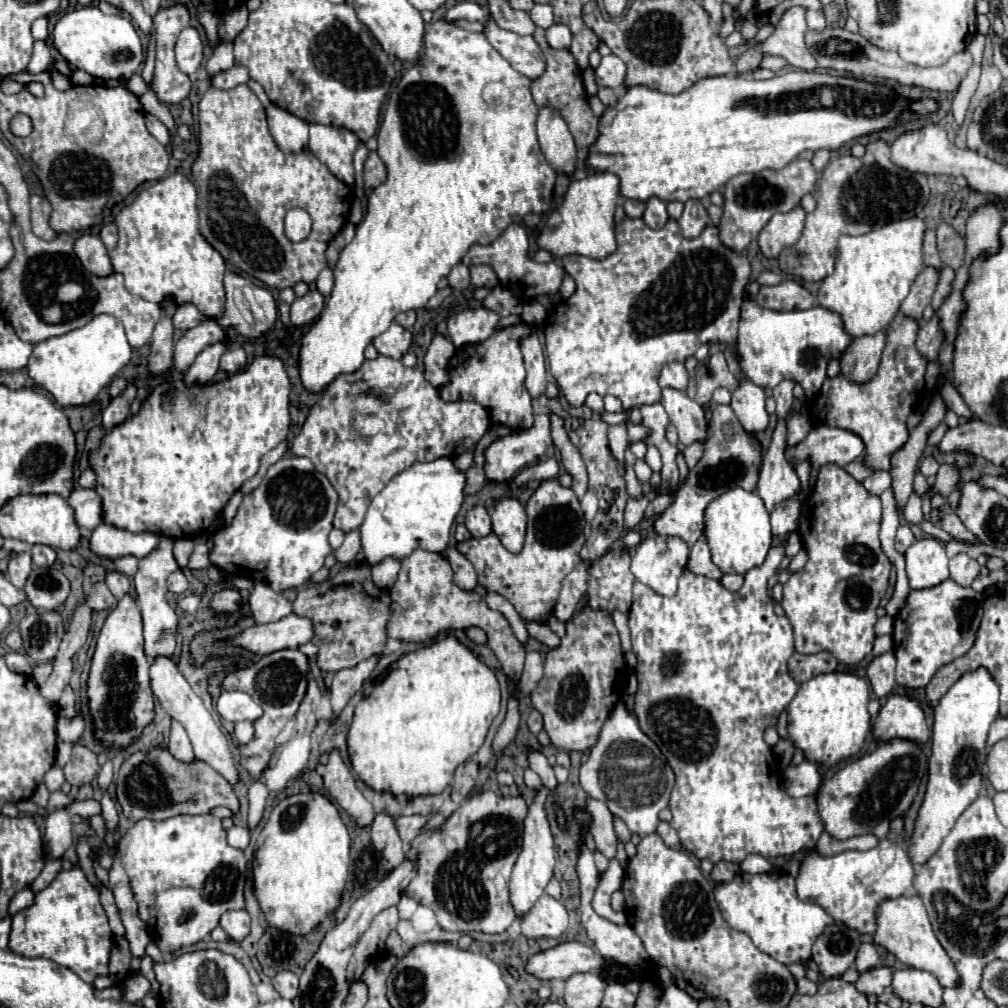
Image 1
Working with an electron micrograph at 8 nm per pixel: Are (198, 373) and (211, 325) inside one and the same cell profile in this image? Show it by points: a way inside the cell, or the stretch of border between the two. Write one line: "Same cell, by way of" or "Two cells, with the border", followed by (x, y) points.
Two cells, with the border (199, 355), (207, 346), (215, 344), (215, 342), (225, 341), (229, 346)

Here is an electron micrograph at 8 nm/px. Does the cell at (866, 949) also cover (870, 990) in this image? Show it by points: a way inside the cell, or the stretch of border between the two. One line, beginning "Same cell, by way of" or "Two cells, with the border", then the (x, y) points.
Two cells, with the border (860, 975), (864, 974), (865, 972), (869, 972), (869, 970), (878, 967), (878, 965), (882, 963)

